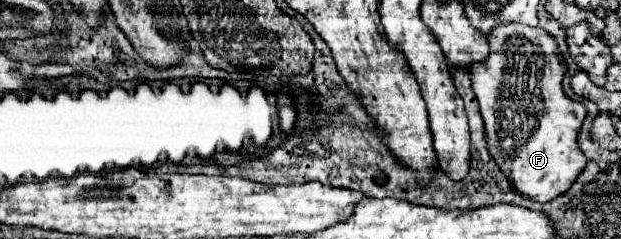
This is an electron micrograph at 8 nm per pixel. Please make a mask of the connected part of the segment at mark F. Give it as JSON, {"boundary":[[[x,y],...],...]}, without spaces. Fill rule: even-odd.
{"boundary":[[[522,24],[498,26],[498,30],[490,34],[488,44],[490,56],[486,62],[480,62],[470,70],[472,88],[480,102],[480,114],[484,118],[488,152],[504,176],[512,182],[516,192],[528,196],[534,202],[550,202],[568,192],[586,166],[586,158],[576,142],[580,126],[586,118],[586,106],[570,100],[564,94],[562,78],[566,74],[566,64],[558,54],[556,40],[546,30]]]}

